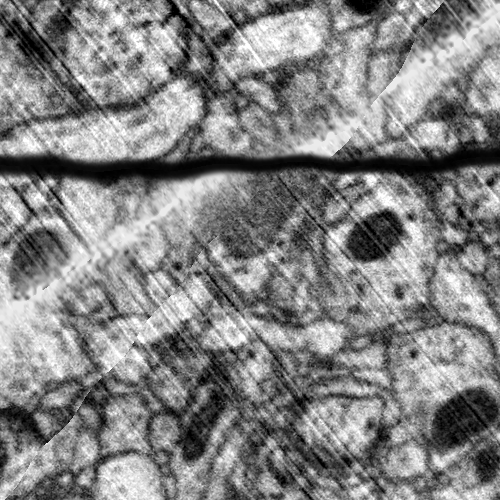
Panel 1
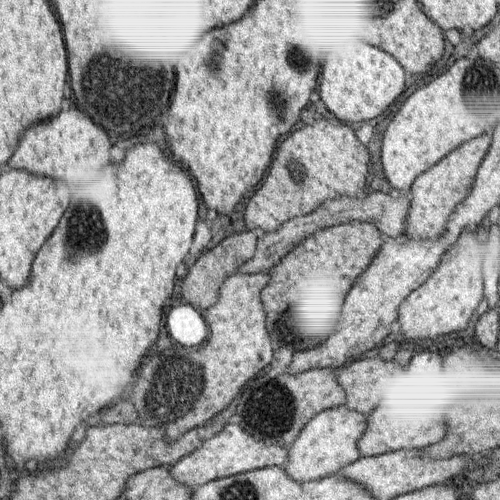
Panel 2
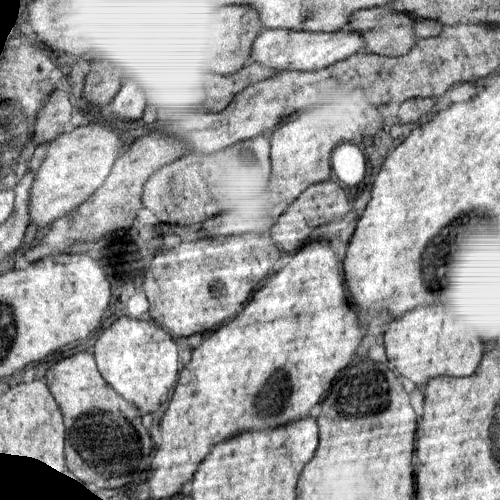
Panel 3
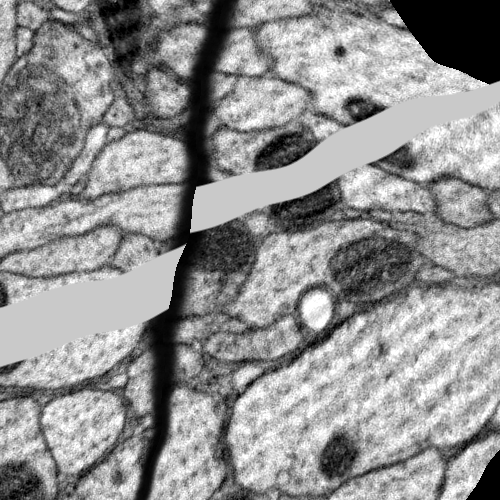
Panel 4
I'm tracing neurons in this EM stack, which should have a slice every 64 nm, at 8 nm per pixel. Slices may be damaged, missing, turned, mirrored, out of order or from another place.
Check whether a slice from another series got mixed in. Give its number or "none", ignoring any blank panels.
1

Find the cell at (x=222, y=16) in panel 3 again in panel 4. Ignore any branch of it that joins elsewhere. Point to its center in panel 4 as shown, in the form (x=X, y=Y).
(x=256, y=102)

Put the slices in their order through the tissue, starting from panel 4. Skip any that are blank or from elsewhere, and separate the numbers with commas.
4, 2, 3

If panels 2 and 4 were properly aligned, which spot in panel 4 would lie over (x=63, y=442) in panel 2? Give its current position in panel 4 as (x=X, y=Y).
(x=491, y=277)

